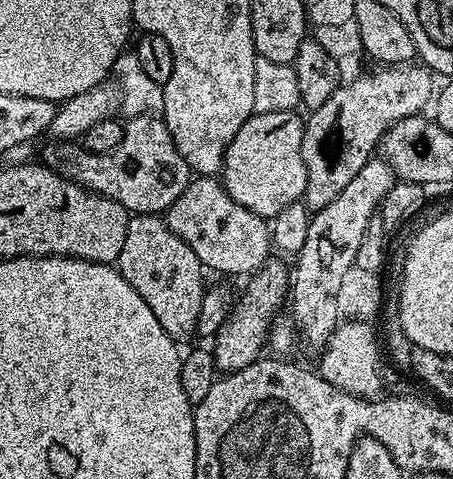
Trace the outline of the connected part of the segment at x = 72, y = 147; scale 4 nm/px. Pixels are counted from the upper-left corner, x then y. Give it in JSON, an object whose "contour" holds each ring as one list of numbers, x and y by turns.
{"contour":[[158,114,127,119,122,129,120,146,116,146,110,152,90,152,78,142,50,142,47,145,42,156,40,152,41,163,89,192,120,202,120,206,124,206,131,214,165,213,166,209,172,206,172,202,176,202,176,198,184,194,184,190,190,185,192,179,190,168,184,162,180,150,176,150,172,142,172,134,168,134,168,126]]}

